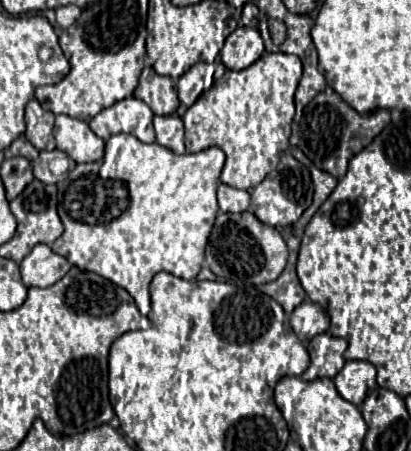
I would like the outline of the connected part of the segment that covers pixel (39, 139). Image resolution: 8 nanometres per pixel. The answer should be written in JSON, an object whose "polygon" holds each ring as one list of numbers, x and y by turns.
{"polygon":[[30,100,26,104,26,138,32,142,34,148,38,150,54,150,54,136,52,136,52,126,54,126,54,114,44,110,36,100]]}

